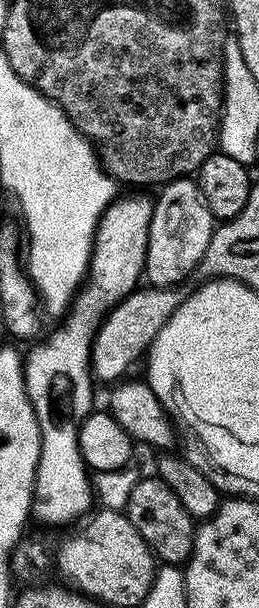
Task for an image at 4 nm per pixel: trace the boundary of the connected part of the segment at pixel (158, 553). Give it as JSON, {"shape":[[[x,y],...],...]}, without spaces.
{"shape":[[[151,474],[147,477],[144,475],[137,480],[132,493],[129,494],[125,515],[129,518],[129,522],[133,522],[137,534],[145,538],[156,561],[164,565],[186,565],[195,545],[197,524],[191,519],[189,510],[181,506],[177,494],[173,494],[173,490],[169,490],[169,486],[165,486],[165,482],[160,480],[158,475]]]}

